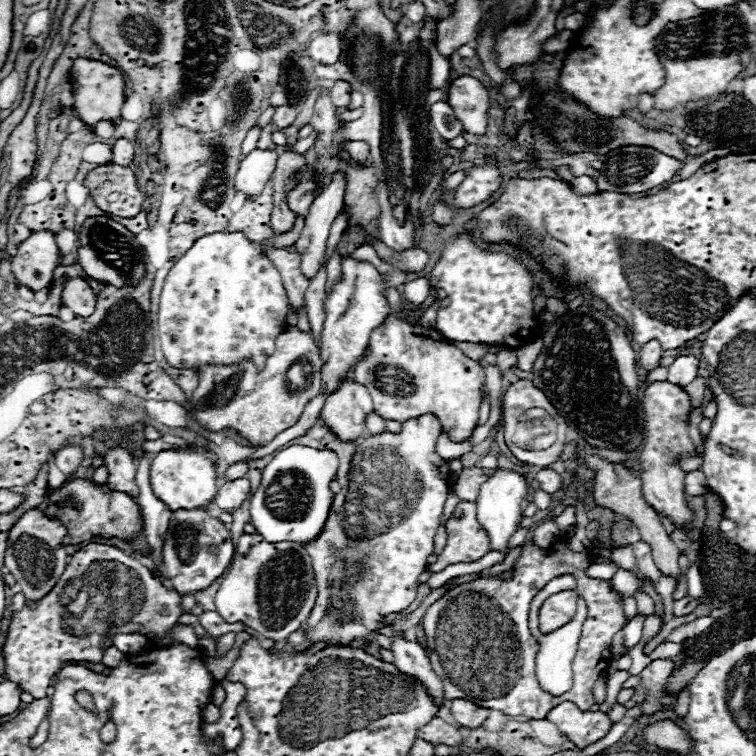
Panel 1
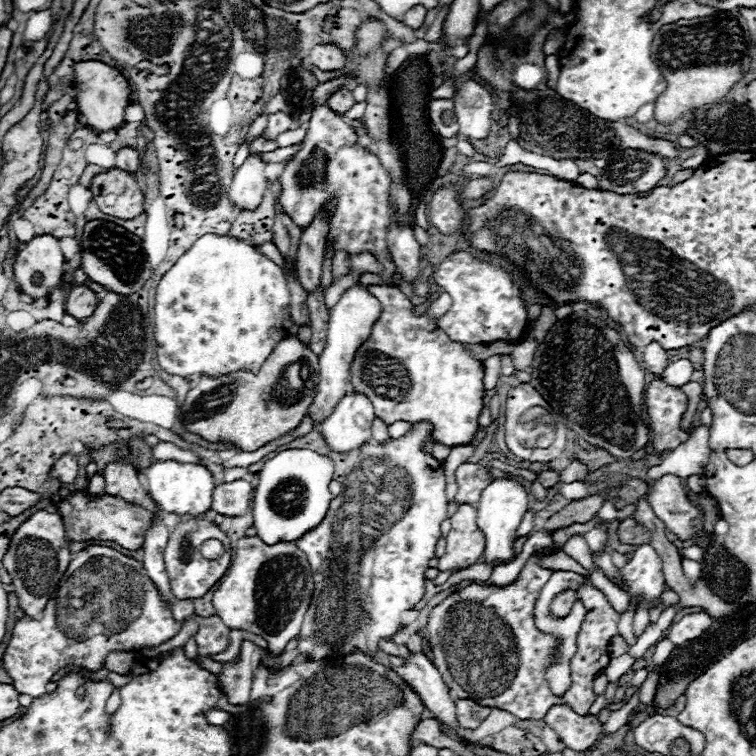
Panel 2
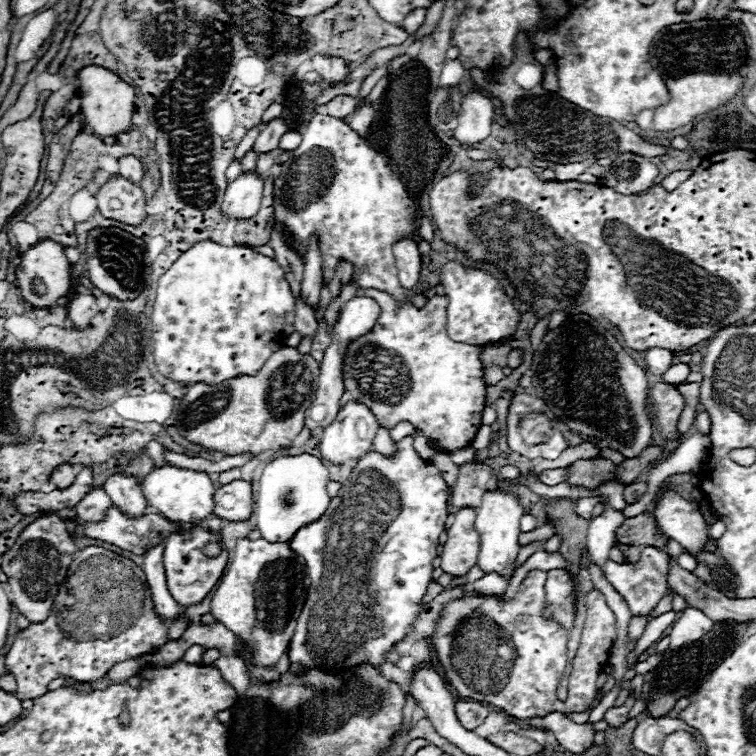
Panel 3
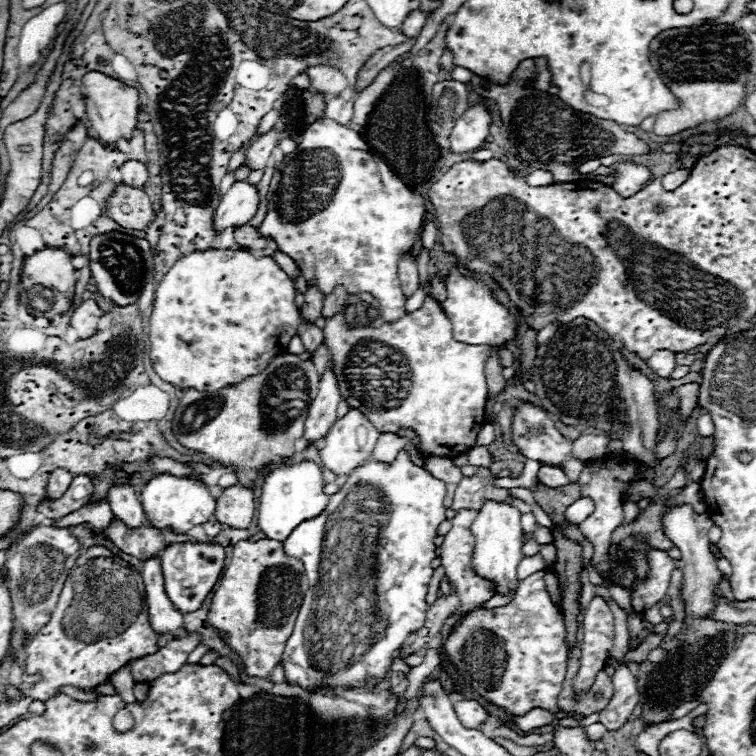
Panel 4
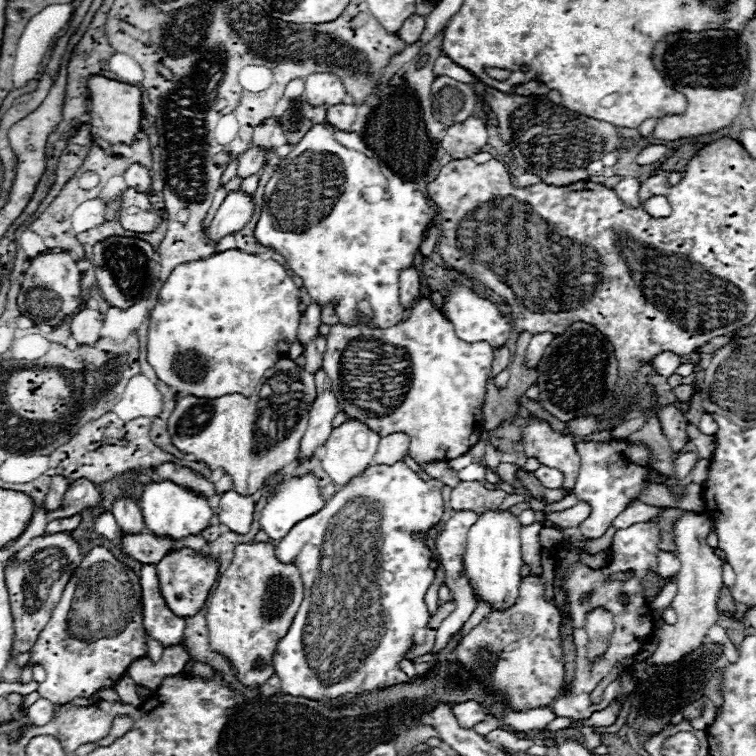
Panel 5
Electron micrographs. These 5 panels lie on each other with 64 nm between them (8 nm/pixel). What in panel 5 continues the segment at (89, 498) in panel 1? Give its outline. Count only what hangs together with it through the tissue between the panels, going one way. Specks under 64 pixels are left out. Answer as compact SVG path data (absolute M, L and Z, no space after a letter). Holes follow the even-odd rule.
M122 532L122 542L120 542L120 548L128 556L144 564L158 564L170 550L180 550L184 546L200 552L204 548L204 540L198 536L186 536L184 540L172 540L168 536L156 536L152 532L140 532L140 534Z

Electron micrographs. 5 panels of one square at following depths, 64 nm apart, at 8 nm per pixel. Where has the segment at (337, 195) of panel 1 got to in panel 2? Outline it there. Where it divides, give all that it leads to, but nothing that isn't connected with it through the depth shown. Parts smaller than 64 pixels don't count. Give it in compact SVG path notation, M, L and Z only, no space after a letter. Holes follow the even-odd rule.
M324 208L316 214L312 224L302 230L298 242L298 276L306 292L312 292L322 278L322 260L324 260L324 246L328 236L328 220L332 208Z

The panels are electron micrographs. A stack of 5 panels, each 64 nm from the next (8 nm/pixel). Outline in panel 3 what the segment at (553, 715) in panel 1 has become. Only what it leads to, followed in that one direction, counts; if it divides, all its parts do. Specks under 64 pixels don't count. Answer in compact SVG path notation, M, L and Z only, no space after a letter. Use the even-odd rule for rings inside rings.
M550 712L540 720L540 724L552 730L556 736L556 742L564 746L568 752L584 754L588 748L594 746L594 736L596 736L594 724L590 722L576 724L568 718L566 712Z

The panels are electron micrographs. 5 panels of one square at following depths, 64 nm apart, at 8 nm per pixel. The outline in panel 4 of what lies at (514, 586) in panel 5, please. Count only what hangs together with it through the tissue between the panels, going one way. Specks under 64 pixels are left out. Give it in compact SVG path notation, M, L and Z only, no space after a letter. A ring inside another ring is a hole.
M486 500L484 508L478 510L478 516L472 524L472 534L476 538L472 568L478 576L494 580L498 584L498 594L506 594L518 586L516 568L522 560L522 528L520 528L520 510L508 502Z

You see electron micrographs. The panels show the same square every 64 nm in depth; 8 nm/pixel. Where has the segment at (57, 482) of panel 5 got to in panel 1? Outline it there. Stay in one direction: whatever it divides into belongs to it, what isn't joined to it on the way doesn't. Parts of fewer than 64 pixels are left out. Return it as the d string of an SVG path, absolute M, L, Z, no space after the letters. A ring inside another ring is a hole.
M66 442L66 446L56 452L56 466L58 466L66 476L72 476L74 470L82 464L82 460L84 460L84 450L82 450L82 446L74 446L72 442Z

